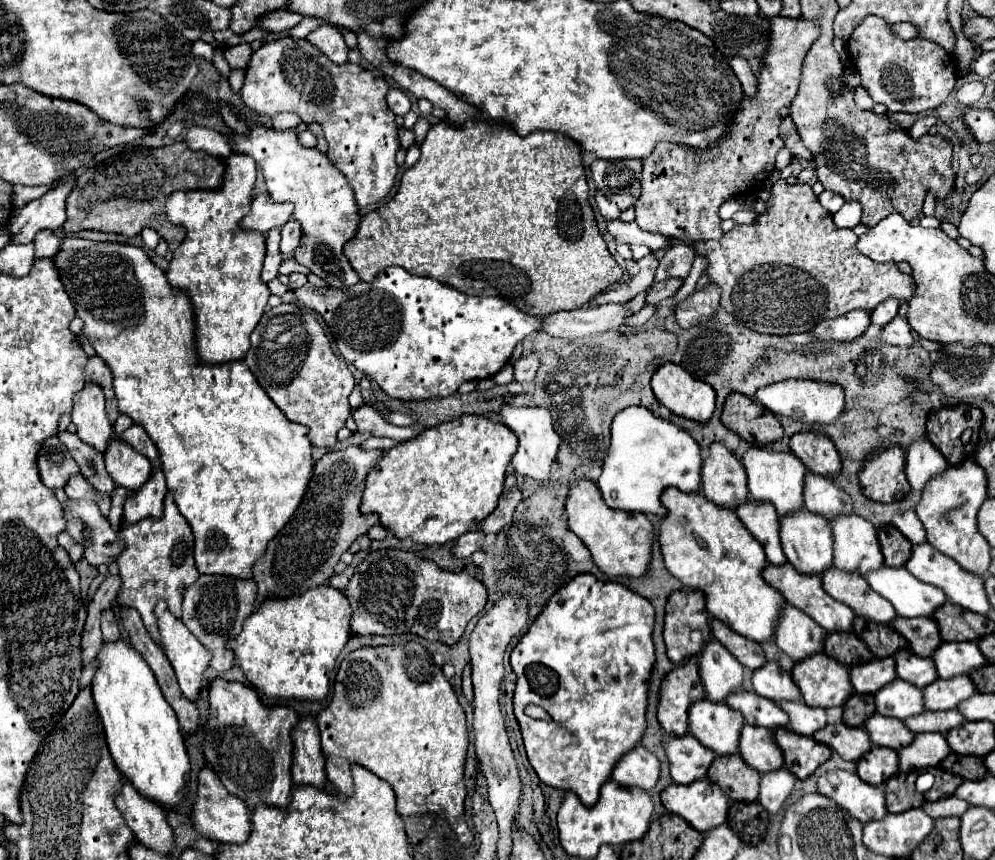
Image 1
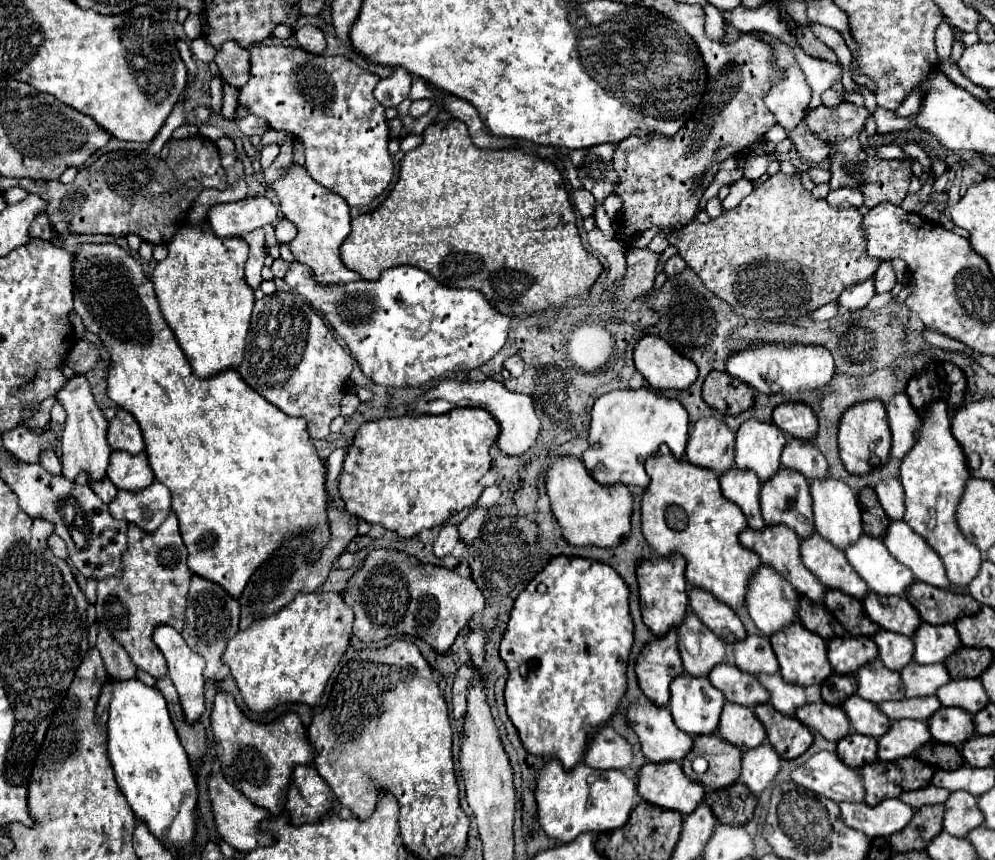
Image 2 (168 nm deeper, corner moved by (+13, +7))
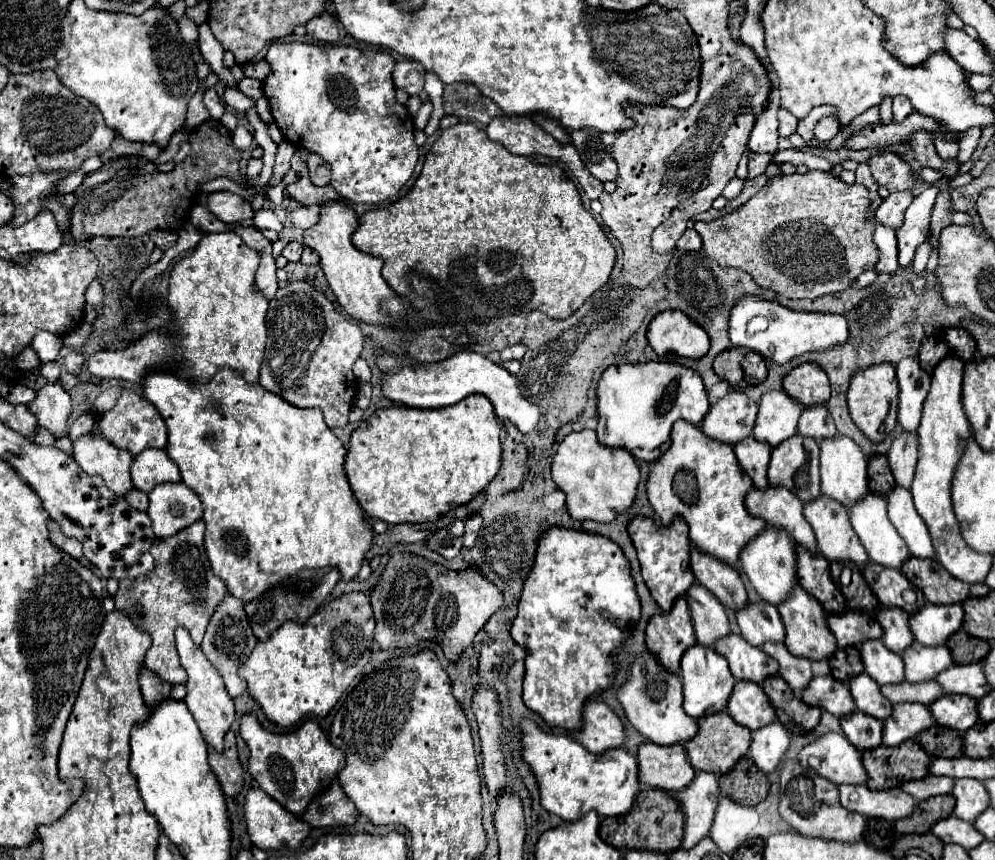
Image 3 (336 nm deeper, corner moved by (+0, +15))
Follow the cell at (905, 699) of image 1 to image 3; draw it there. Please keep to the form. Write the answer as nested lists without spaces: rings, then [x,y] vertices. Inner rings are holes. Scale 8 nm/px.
[[[881,639],[863,641],[859,645],[859,653],[865,665],[865,673],[869,673],[871,679],[875,679],[879,685],[905,681],[901,655],[885,649]]]

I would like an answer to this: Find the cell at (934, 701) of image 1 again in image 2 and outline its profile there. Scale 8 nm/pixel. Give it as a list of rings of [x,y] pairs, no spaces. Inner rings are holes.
[[[912,661],[900,671],[900,675],[906,685],[906,697],[936,695],[936,689],[940,689],[950,681],[950,675],[944,663],[918,665],[916,661]]]

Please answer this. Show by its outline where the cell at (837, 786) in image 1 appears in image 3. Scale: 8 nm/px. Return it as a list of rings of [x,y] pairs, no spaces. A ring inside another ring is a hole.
[[[829,731],[817,737],[813,743],[805,745],[799,753],[799,761],[805,769],[809,769],[807,765],[809,755],[819,757],[821,761],[815,773],[833,781],[835,785],[867,783],[867,773],[865,767],[861,765],[861,751],[855,749],[843,733]]]

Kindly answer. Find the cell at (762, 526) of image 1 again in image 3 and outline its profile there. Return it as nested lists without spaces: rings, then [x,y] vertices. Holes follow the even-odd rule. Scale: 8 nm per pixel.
[[[749,435],[745,437],[745,441],[739,441],[733,449],[741,469],[753,479],[753,485],[757,489],[767,489],[767,467],[771,459],[769,445],[765,445],[765,441],[753,441],[753,435]]]

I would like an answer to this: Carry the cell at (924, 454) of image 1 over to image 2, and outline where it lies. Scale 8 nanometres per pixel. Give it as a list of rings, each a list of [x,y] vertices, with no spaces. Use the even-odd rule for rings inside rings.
[[[906,393],[894,395],[894,399],[886,407],[888,423],[892,431],[892,449],[890,455],[898,461],[916,445],[918,431],[920,431],[920,413],[910,405]]]

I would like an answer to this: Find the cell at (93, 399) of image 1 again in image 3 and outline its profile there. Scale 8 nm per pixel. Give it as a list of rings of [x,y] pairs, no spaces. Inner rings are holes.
[[[87,433],[73,443],[73,459],[87,475],[99,475],[105,485],[119,497],[125,497],[125,493],[133,489],[129,475],[133,457],[129,451],[117,449],[109,441],[91,437],[91,433]]]

